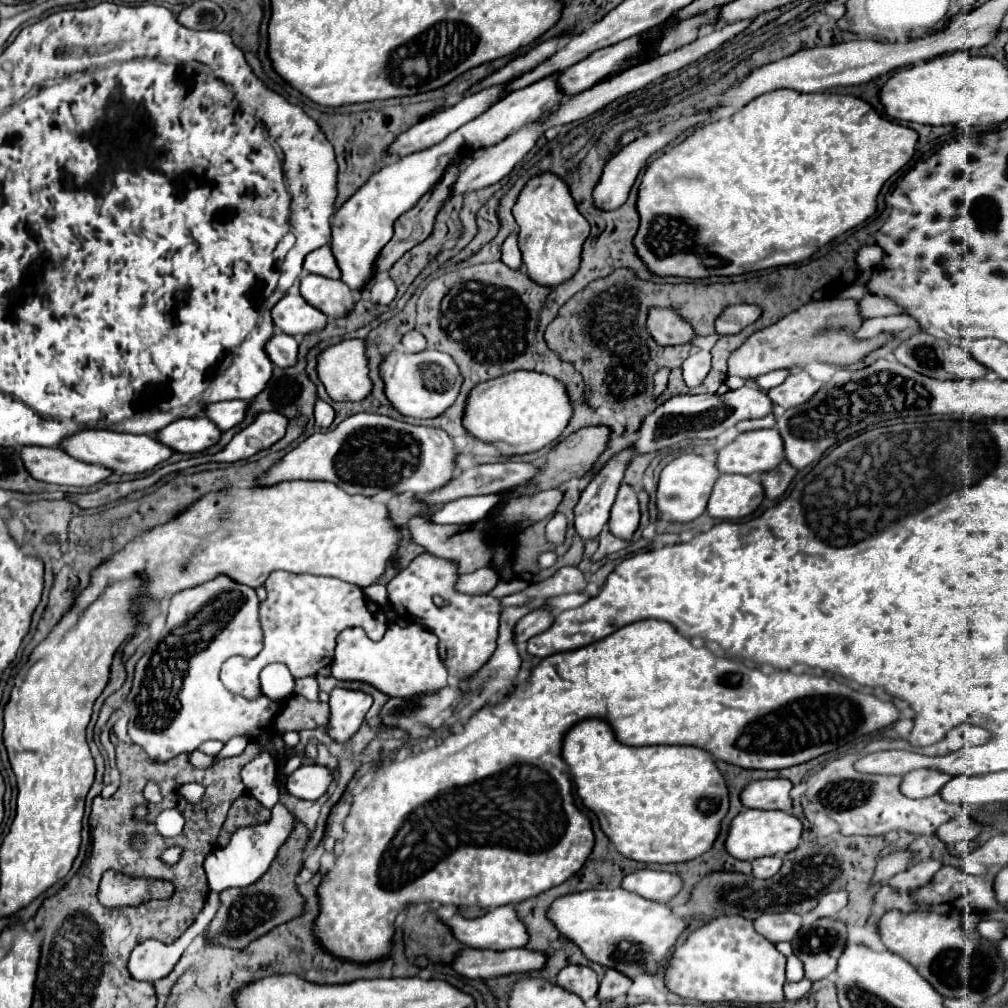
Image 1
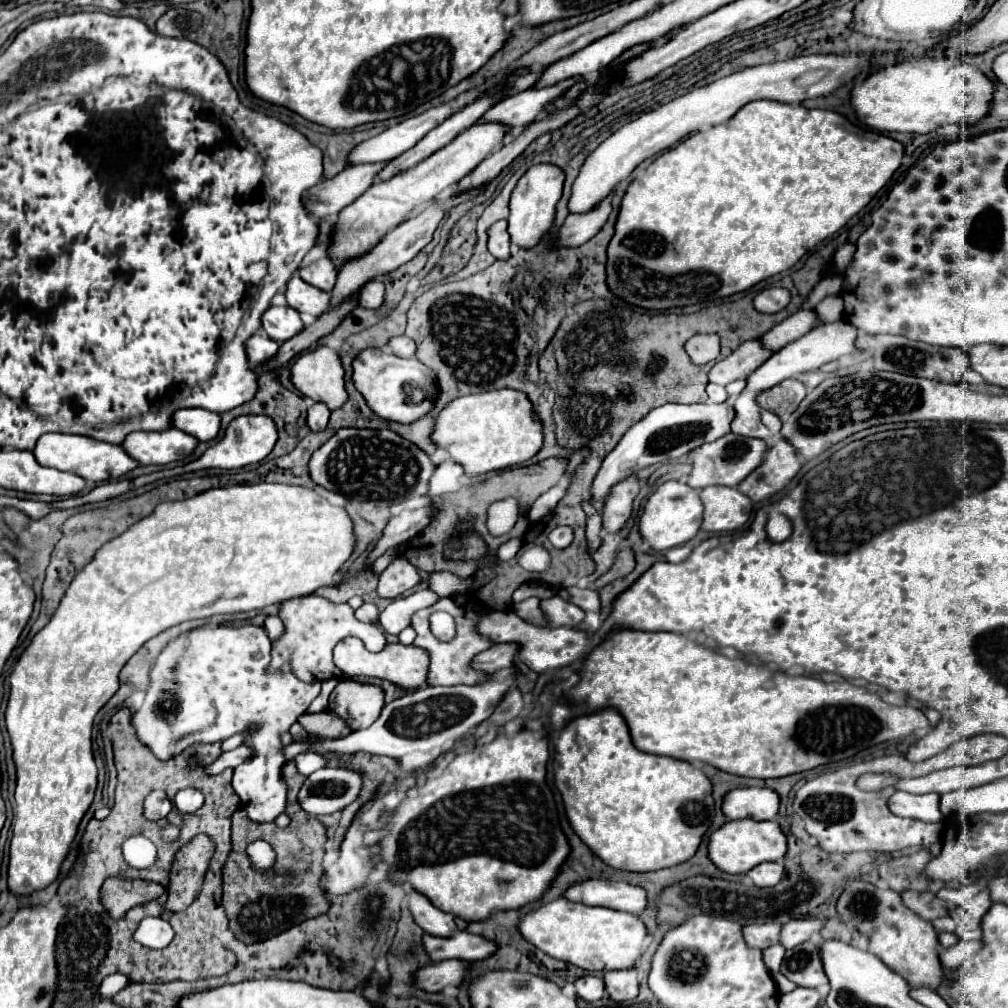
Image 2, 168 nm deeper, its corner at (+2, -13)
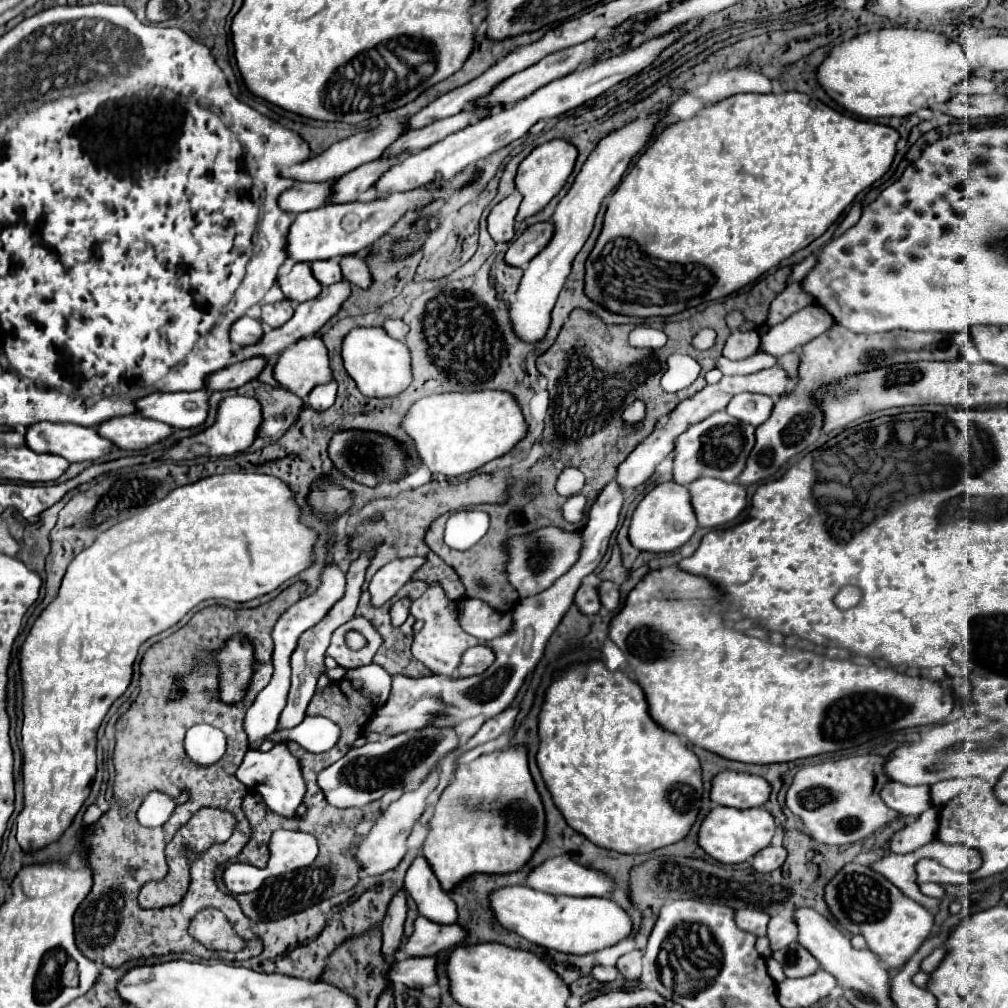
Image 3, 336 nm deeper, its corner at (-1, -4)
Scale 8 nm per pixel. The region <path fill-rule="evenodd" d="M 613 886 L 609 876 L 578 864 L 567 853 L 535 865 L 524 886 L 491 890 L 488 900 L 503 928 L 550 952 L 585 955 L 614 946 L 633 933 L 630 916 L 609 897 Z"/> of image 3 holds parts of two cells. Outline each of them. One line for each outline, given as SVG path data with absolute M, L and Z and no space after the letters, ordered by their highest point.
M569 853L535 865L526 876L526 885L547 894L576 897L609 897L614 886L609 876L578 864Z
M514 885L491 890L488 900L494 917L503 928L515 932L518 936L550 952L557 951L571 955L593 954L598 950L618 944L620 940L623 941L633 933L630 916L610 897L554 895L533 890L527 885Z

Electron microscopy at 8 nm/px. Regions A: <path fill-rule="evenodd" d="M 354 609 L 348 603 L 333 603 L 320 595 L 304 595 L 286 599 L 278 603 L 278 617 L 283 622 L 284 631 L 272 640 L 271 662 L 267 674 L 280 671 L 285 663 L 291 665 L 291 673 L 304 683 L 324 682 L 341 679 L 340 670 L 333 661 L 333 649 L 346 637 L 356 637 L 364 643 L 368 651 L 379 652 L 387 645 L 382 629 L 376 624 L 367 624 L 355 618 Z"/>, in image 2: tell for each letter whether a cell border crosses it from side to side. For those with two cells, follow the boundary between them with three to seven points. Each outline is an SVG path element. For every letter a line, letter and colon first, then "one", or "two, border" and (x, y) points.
A: one

